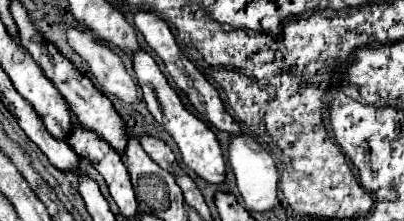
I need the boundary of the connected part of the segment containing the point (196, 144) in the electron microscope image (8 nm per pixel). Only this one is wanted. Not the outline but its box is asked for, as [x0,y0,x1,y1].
[133,51,227,185]

